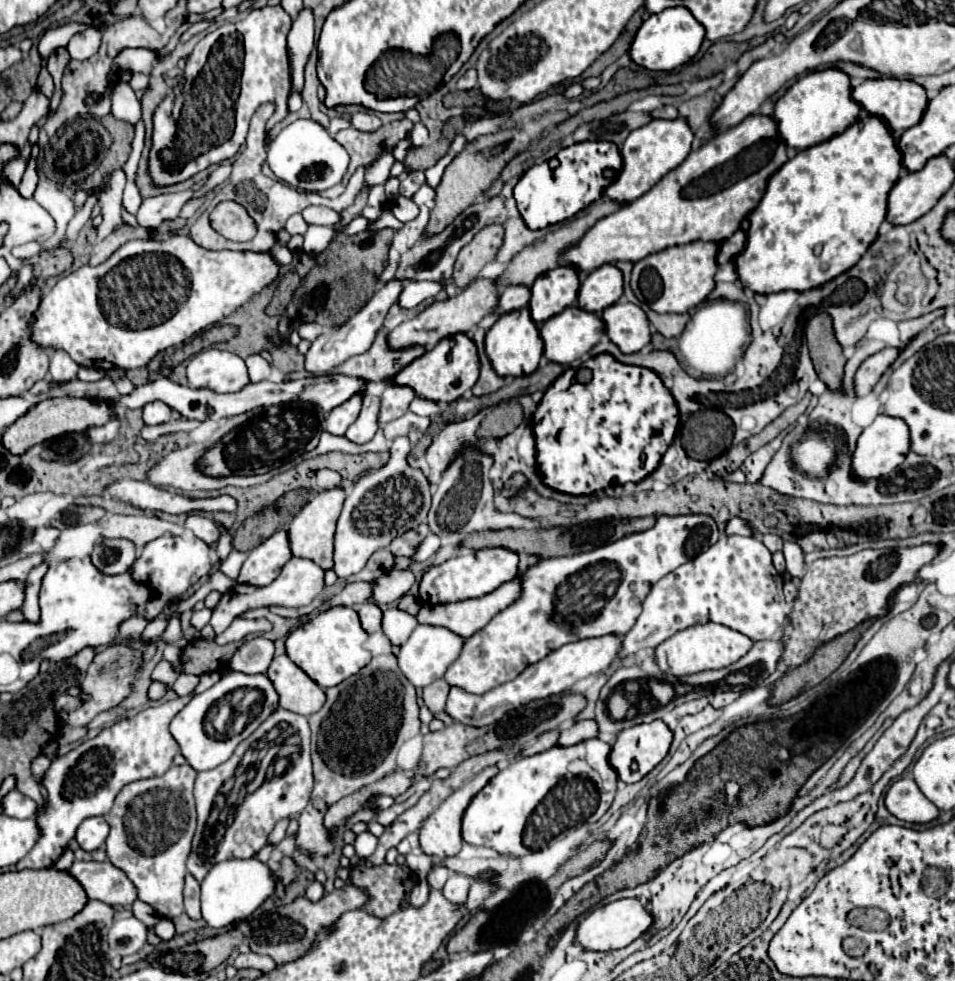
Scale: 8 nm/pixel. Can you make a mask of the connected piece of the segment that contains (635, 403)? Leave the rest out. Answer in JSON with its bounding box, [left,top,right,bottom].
[532,354,678,496]

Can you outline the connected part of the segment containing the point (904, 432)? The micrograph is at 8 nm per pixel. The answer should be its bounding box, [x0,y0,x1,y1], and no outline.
[852,414,910,480]

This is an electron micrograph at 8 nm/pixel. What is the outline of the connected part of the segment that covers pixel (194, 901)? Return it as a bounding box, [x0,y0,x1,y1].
[184,876,202,920]

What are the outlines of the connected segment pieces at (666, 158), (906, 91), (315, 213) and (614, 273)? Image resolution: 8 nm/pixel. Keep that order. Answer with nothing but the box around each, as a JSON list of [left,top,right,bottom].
[[606,116,694,202],[852,78,928,132],[302,206,340,226],[578,264,624,312]]

